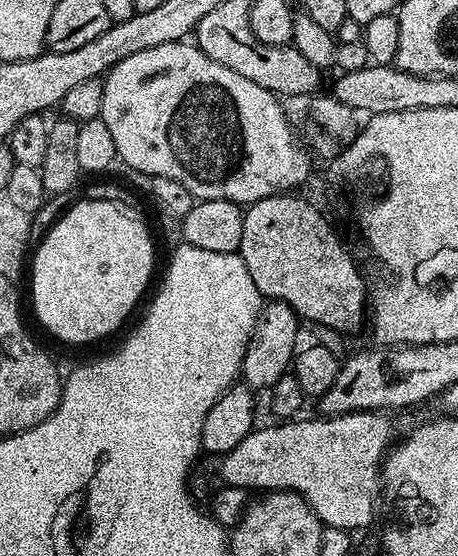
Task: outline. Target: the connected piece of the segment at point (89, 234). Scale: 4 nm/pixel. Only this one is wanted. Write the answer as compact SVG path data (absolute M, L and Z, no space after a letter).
M83 198L76 206L71 206L55 222L55 227L43 238L43 243L39 247L34 247L35 259L30 259L29 272L31 268L31 306L35 309L35 318L52 334L55 338L60 338L63 342L72 342L79 346L82 342L95 342L98 338L106 336L110 330L115 330L119 322L127 318L127 311L134 308L139 302L139 297L147 290L147 285L151 282L151 273L155 270L155 242L151 239L151 234L147 231L147 226L143 223L143 218L135 214L131 206L126 206L126 201L114 202L113 200L93 200Z

